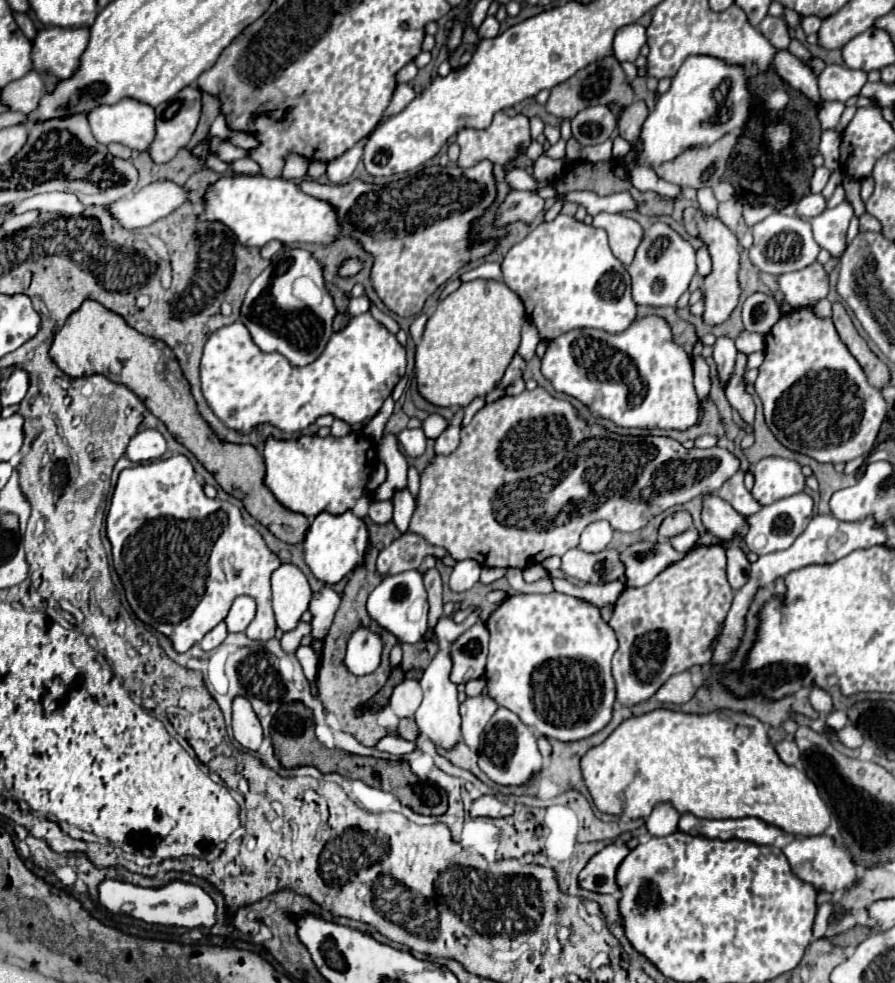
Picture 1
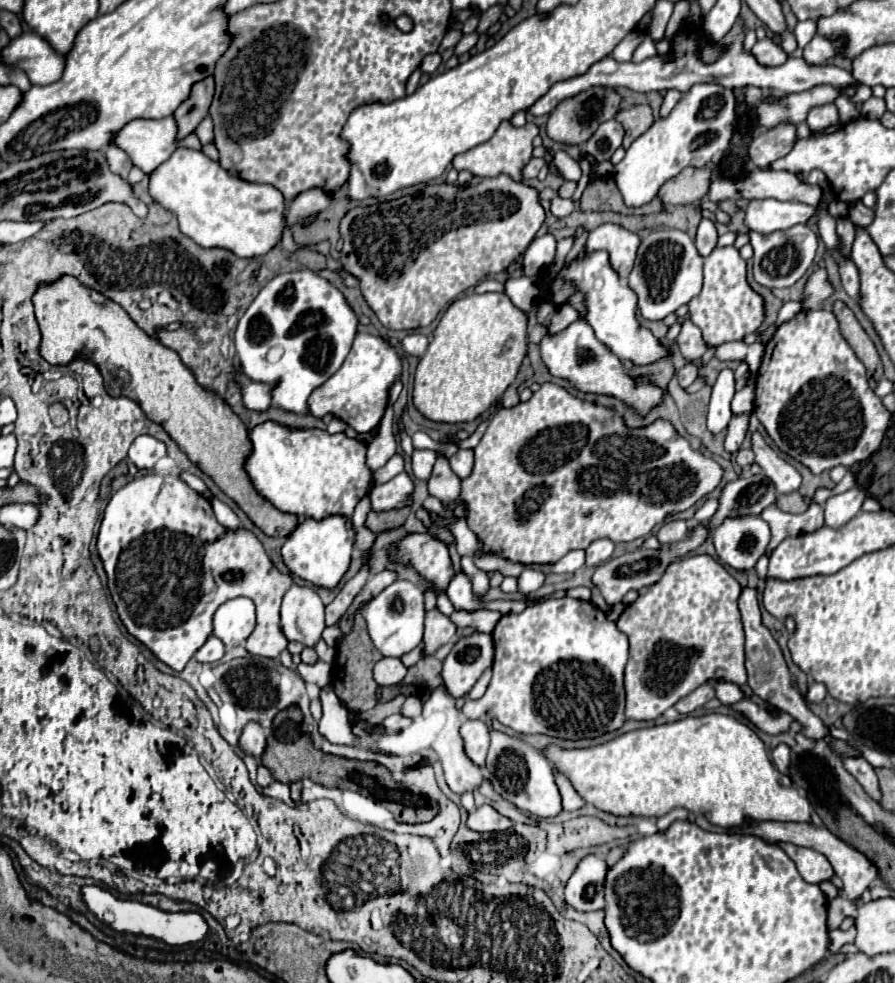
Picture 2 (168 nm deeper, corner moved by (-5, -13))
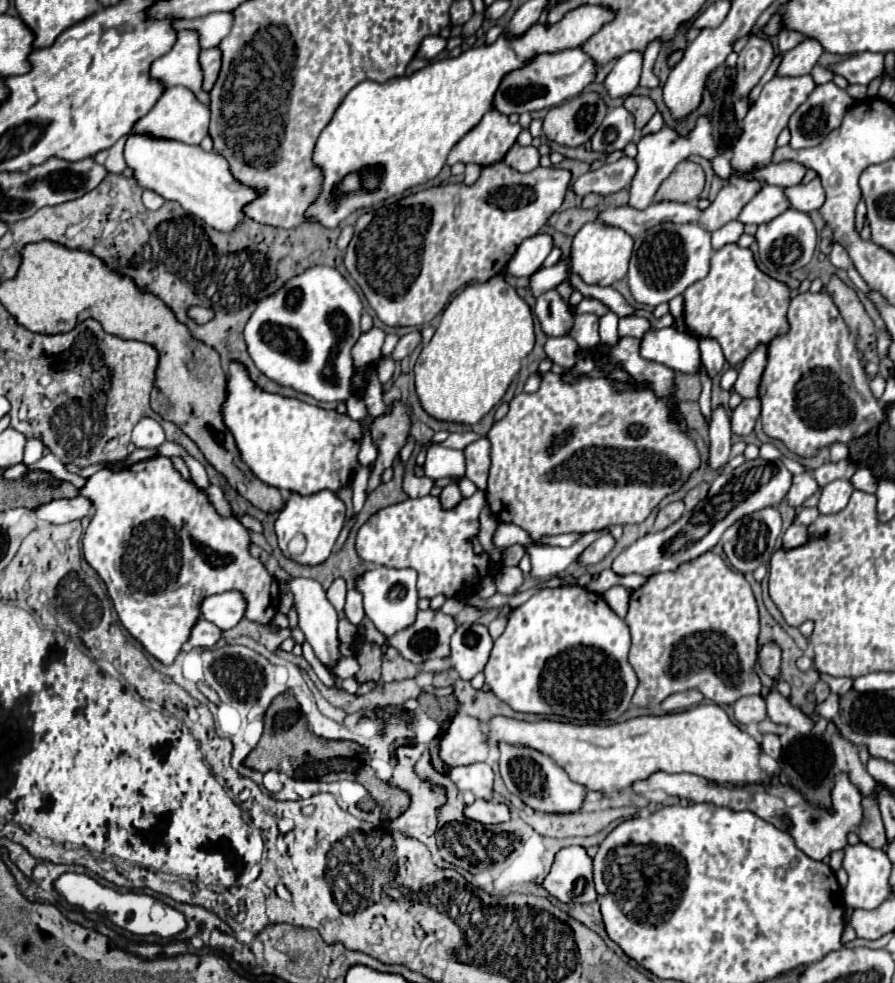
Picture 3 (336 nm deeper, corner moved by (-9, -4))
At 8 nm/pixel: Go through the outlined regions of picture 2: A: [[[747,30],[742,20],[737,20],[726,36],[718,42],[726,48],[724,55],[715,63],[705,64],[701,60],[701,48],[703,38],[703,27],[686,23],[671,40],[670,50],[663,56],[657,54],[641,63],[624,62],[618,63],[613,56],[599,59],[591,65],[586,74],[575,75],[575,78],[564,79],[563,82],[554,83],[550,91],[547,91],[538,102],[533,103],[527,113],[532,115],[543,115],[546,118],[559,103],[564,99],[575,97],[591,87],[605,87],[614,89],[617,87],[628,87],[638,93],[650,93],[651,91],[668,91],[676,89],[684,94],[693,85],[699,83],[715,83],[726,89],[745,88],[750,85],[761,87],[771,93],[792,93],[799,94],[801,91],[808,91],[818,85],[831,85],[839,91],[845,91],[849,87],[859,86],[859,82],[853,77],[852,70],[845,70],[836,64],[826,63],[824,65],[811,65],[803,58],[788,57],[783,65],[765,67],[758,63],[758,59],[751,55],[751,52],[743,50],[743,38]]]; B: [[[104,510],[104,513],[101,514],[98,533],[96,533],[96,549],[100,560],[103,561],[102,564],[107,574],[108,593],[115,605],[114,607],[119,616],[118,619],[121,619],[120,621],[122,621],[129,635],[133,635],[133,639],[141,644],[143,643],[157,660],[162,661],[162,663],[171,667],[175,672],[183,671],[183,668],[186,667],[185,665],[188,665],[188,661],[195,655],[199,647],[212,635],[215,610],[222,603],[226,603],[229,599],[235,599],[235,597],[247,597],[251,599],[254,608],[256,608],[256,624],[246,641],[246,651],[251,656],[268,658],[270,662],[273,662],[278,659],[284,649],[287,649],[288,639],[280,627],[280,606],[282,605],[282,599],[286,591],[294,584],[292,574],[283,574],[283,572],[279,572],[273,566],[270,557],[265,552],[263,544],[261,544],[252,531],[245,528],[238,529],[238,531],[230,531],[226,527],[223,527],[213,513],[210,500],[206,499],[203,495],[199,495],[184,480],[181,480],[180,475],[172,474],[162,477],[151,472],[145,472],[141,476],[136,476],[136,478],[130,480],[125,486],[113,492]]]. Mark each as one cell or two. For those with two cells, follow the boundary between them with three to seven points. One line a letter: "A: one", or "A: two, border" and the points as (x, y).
A: one
B: one

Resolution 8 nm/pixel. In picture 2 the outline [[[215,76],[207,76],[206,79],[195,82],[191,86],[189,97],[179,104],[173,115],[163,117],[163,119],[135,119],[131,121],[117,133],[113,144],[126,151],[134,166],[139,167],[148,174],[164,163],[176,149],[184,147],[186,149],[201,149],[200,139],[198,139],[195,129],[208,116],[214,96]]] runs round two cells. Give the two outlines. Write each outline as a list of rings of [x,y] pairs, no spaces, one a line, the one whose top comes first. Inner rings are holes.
[[[207,76],[206,79],[195,82],[191,86],[189,97],[175,109],[173,115],[180,138],[186,138],[187,134],[195,131],[202,119],[208,116],[215,91],[214,80],[215,76]]]
[[[169,115],[169,117],[163,117],[163,119],[135,119],[127,123],[115,136],[113,144],[126,151],[133,165],[148,174],[150,171],[157,169],[161,163],[164,163],[171,154],[174,154],[176,149],[180,149],[180,147],[201,149],[202,143],[200,143],[195,131],[187,134],[186,138],[180,138],[176,119],[174,115]]]

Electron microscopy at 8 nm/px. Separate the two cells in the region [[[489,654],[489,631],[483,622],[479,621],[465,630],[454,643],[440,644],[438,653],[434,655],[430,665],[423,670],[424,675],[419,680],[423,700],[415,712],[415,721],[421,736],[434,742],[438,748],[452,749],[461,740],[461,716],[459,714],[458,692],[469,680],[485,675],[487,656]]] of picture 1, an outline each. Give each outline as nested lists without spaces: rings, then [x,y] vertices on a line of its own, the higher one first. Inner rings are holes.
[[[479,621],[465,630],[452,643],[452,683],[458,687],[463,687],[469,680],[484,676],[488,654],[489,631],[487,626]]]
[[[452,643],[440,644],[438,653],[434,655],[430,665],[423,670],[424,675],[419,680],[423,700],[415,712],[415,721],[420,729],[421,736],[434,742],[438,748],[452,749],[461,740],[461,716],[459,714],[458,692],[459,687],[452,683],[451,672]]]

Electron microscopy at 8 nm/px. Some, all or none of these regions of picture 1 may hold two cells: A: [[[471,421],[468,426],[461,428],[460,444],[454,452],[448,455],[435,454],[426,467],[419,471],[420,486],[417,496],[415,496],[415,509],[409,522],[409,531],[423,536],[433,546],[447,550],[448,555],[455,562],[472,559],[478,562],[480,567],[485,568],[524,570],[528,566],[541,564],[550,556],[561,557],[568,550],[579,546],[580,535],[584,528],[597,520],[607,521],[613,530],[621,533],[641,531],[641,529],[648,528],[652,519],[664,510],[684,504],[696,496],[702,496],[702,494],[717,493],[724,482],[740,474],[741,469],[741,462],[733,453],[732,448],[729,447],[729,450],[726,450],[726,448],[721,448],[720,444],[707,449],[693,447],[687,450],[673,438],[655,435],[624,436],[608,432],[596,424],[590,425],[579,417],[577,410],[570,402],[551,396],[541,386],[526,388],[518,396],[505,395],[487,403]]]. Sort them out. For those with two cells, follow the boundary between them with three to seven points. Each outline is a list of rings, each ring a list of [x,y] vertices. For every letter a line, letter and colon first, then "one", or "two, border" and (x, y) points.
A: one

